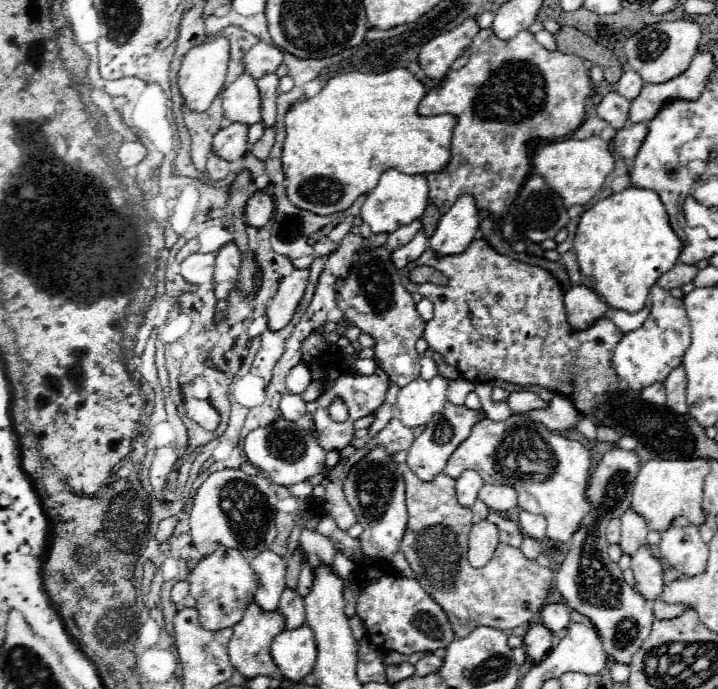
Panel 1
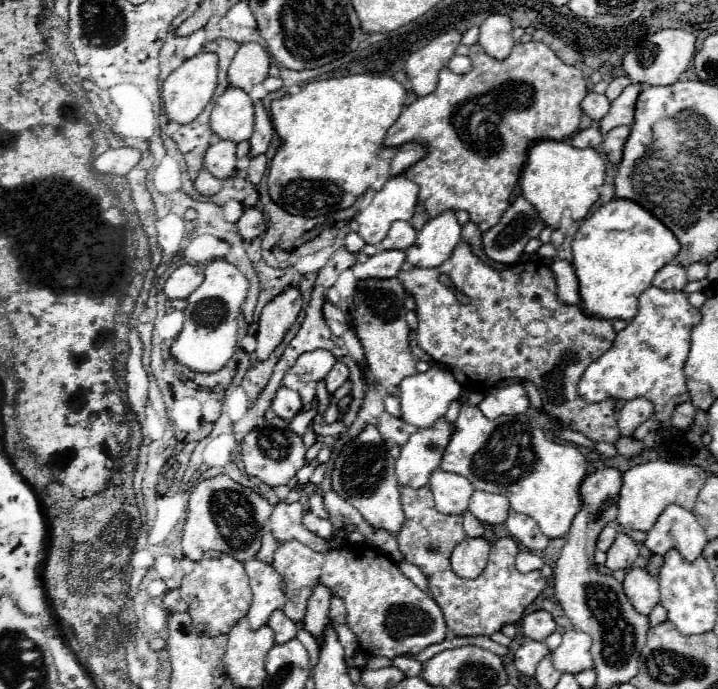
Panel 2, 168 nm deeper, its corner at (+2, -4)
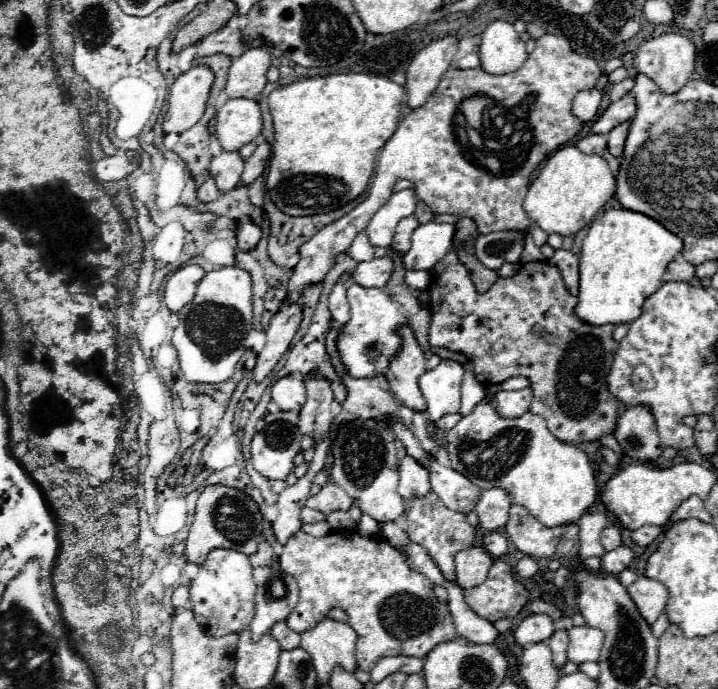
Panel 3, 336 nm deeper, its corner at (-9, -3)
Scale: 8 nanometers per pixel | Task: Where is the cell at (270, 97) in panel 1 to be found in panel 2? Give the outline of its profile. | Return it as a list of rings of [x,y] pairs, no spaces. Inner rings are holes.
[[[258,100],[256,104],[256,124],[254,124],[254,134],[250,138],[250,152],[248,152],[248,158],[254,158],[254,156],[260,156],[268,150],[268,144],[272,140],[272,134],[274,134],[274,128],[272,128],[272,122],[262,106],[262,102]]]

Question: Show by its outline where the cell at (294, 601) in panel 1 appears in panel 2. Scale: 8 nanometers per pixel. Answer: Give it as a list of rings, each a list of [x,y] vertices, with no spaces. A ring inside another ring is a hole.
[[[276,610],[270,616],[268,626],[274,630],[276,644],[284,644],[284,642],[288,642],[288,640],[292,640],[296,636],[296,624],[282,610]]]

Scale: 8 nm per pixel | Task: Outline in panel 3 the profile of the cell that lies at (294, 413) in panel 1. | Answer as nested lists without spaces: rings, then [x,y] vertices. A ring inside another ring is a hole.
[[[283,377],[273,383],[271,397],[281,411],[295,411],[299,413],[305,403],[305,385],[301,379]]]

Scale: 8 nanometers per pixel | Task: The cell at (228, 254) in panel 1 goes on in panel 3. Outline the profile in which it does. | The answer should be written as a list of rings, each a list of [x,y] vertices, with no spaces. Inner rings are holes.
[[[221,267],[215,271],[209,271],[199,287],[197,293],[193,297],[191,303],[187,303],[181,311],[179,311],[179,327],[173,333],[173,347],[179,353],[179,365],[181,371],[185,373],[187,381],[195,381],[195,383],[221,383],[227,381],[233,371],[237,361],[241,359],[241,355],[245,353],[245,337],[249,331],[249,323],[253,319],[253,309],[251,309],[251,297],[253,297],[253,283],[251,283],[251,275],[241,269],[241,267]]]

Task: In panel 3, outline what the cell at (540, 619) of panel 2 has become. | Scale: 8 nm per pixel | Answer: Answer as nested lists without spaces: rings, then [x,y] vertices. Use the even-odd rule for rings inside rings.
[[[529,615],[515,629],[515,641],[519,645],[547,641],[555,633],[553,619],[549,615]]]

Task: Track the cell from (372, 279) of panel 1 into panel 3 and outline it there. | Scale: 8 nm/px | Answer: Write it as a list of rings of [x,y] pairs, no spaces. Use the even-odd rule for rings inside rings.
[[[401,325],[397,333],[401,337],[401,347],[389,361],[389,389],[401,405],[407,405],[415,411],[425,411],[425,401],[417,385],[417,379],[425,373],[425,355],[409,325]]]

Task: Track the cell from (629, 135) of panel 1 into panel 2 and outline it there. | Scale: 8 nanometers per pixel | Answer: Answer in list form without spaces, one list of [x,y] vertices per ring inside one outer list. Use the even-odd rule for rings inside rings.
[[[616,126],[610,132],[604,134],[604,142],[602,142],[602,150],[606,154],[606,158],[614,164],[618,164],[622,160],[622,148],[626,144],[626,138],[630,134],[630,126]]]

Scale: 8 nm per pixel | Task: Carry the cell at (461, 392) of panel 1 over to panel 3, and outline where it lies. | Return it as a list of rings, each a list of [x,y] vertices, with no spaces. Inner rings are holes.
[[[449,413],[447,417],[441,417],[437,423],[435,423],[435,427],[437,429],[445,429],[445,431],[449,431],[449,429],[453,429],[459,421],[461,421],[461,413]]]

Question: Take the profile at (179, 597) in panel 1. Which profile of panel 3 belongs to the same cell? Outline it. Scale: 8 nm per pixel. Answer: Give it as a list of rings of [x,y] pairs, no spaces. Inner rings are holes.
[[[177,587],[173,591],[173,607],[175,609],[193,609],[189,599],[189,587]]]

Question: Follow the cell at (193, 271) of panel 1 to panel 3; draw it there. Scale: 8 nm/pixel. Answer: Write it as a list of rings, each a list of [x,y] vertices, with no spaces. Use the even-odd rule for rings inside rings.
[[[185,265],[179,271],[175,271],[165,285],[165,303],[171,311],[179,311],[183,305],[187,305],[193,295],[195,289],[199,285],[199,281],[203,279],[205,271],[199,265]]]

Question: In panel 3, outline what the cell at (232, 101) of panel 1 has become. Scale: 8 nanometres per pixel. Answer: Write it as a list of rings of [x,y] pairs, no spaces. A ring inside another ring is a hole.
[[[245,97],[229,99],[217,111],[215,121],[215,135],[225,151],[239,151],[245,143],[255,141],[263,127],[259,103]]]

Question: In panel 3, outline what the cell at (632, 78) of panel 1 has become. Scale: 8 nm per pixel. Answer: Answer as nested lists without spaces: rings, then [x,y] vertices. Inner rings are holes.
[[[623,79],[621,83],[617,83],[617,85],[613,85],[613,89],[611,89],[611,93],[609,93],[609,99],[611,101],[619,101],[623,95],[627,95],[631,89],[633,89],[633,85],[635,85],[635,81],[633,79]]]

